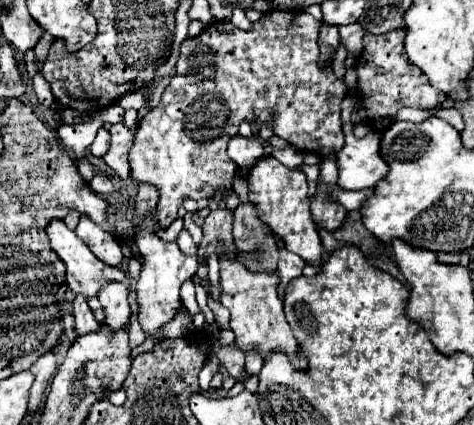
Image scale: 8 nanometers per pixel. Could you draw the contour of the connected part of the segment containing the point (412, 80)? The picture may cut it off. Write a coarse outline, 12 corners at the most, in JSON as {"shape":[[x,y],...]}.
{"shape":[[404,32],[364,34],[356,60],[366,122],[446,96],[404,52]]}

